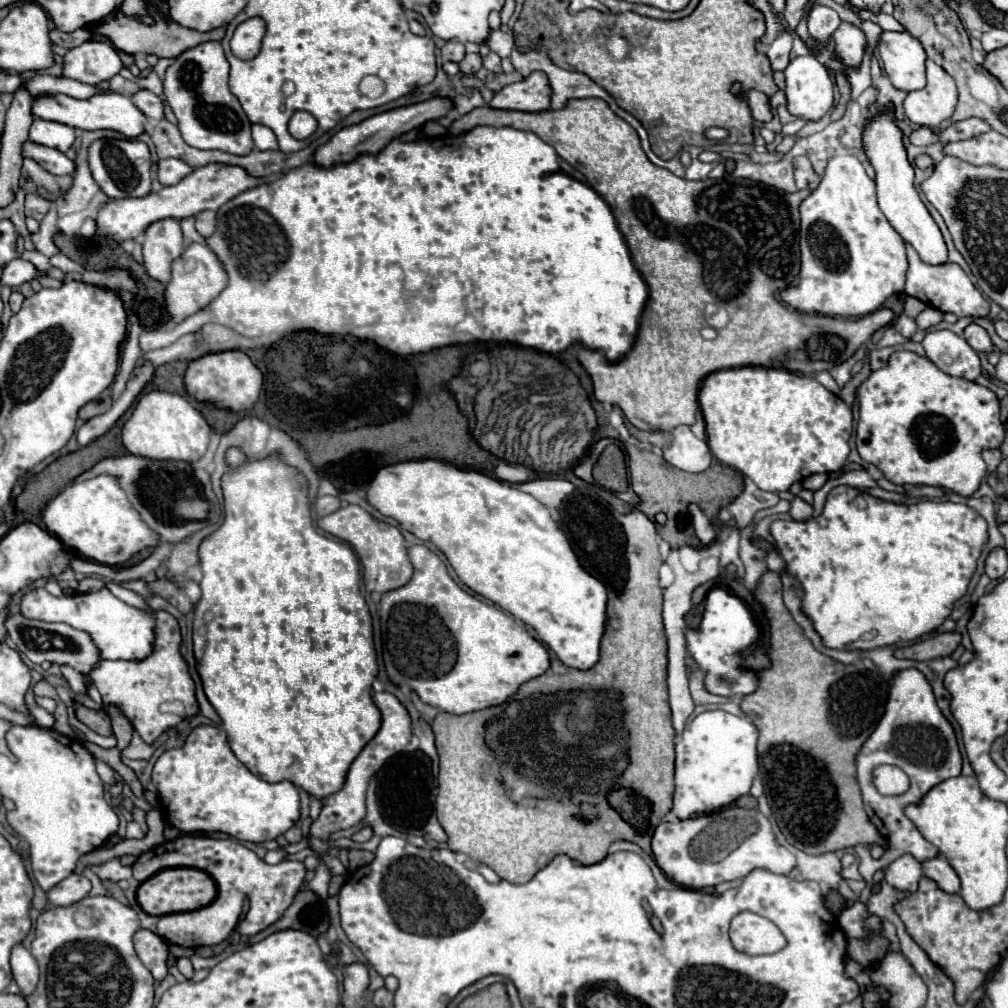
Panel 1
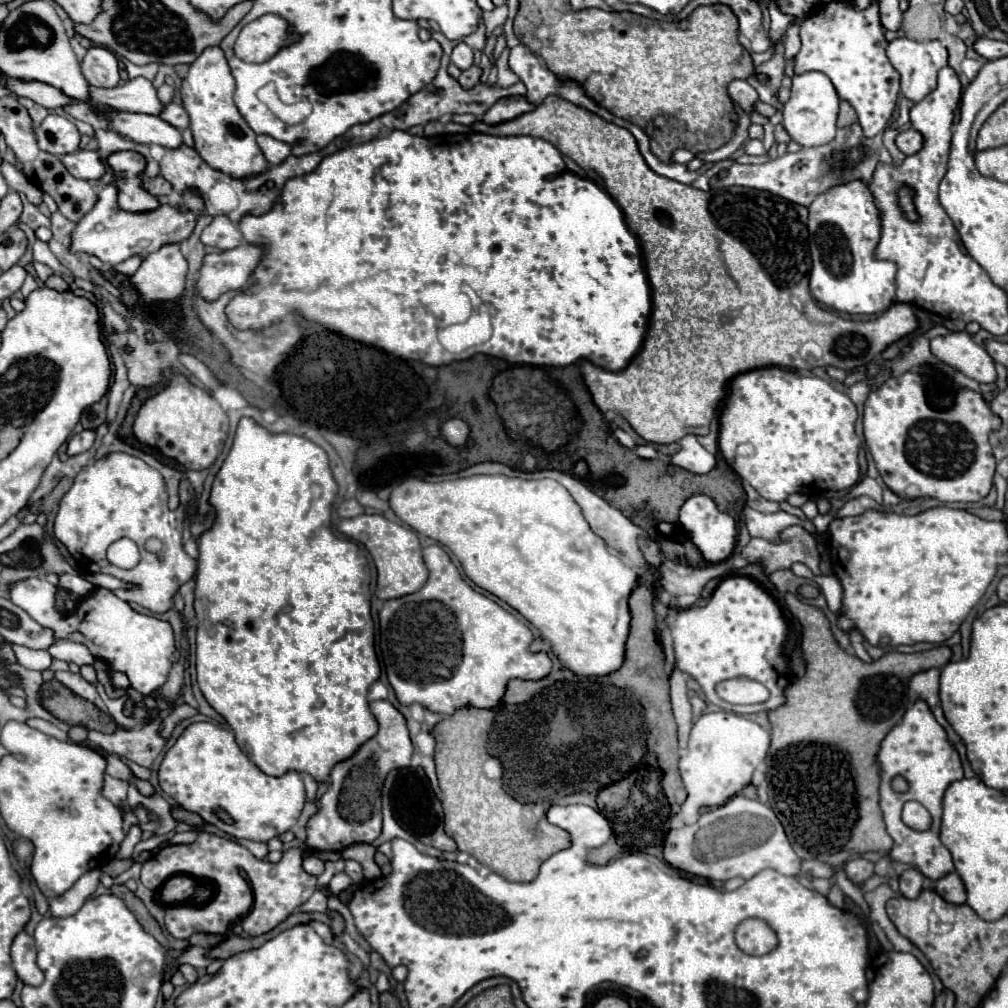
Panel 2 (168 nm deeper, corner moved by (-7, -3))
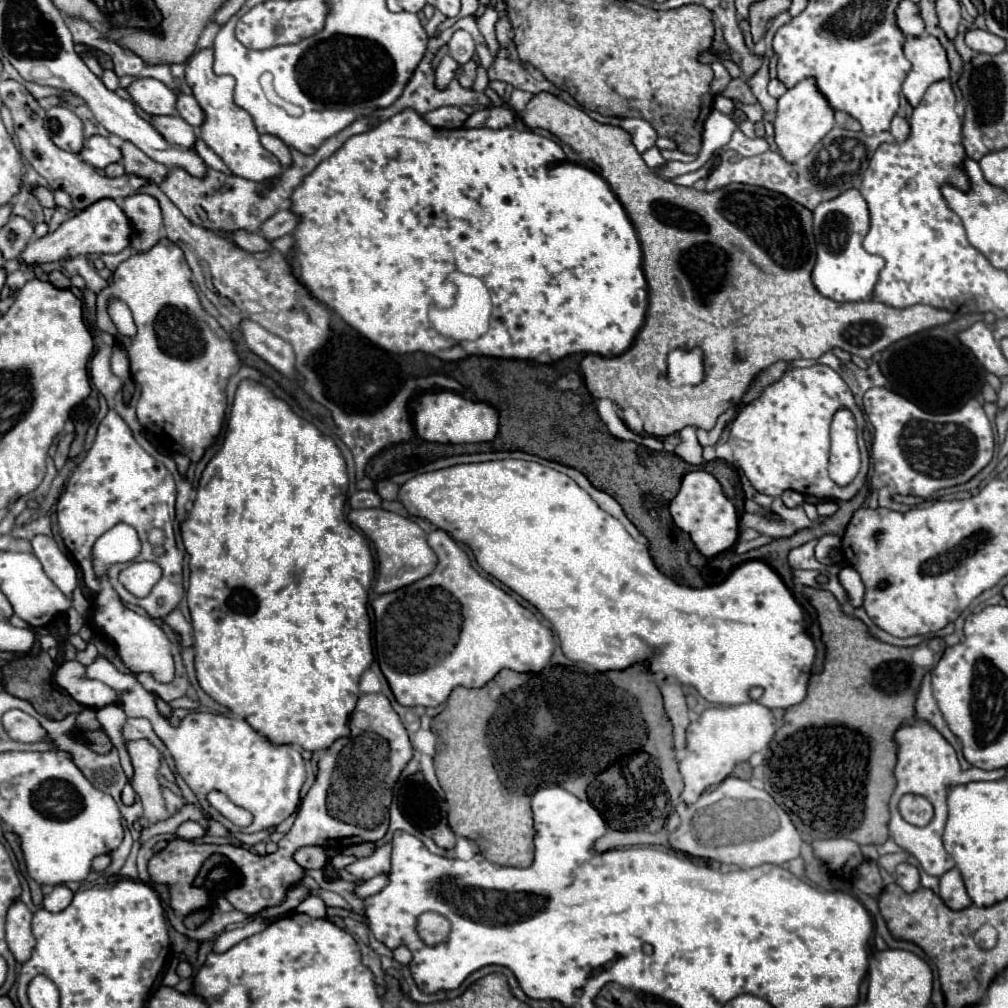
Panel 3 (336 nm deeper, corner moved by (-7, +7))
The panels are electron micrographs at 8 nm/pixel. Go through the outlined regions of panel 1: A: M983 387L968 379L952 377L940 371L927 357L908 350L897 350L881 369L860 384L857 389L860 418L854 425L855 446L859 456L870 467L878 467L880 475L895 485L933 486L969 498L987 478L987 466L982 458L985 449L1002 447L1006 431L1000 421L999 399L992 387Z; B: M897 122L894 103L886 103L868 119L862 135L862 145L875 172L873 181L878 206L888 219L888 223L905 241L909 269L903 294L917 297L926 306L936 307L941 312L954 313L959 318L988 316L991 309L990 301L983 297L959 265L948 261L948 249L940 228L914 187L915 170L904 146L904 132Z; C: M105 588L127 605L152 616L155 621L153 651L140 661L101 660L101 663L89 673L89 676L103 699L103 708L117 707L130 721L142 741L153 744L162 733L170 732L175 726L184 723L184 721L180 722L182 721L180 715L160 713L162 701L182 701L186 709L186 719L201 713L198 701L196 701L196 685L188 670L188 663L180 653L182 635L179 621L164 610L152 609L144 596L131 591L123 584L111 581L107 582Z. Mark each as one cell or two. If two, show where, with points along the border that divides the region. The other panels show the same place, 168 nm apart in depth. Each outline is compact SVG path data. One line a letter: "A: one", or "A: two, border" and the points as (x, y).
A: one
B: two, border (905, 243), (907, 242), (925, 263), (935, 265), (948, 262)
C: one

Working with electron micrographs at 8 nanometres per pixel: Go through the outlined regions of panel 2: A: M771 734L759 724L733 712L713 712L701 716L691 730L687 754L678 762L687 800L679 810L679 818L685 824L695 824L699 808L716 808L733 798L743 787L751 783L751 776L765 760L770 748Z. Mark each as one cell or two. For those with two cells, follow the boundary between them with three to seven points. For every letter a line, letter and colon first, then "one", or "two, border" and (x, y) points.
A: one

